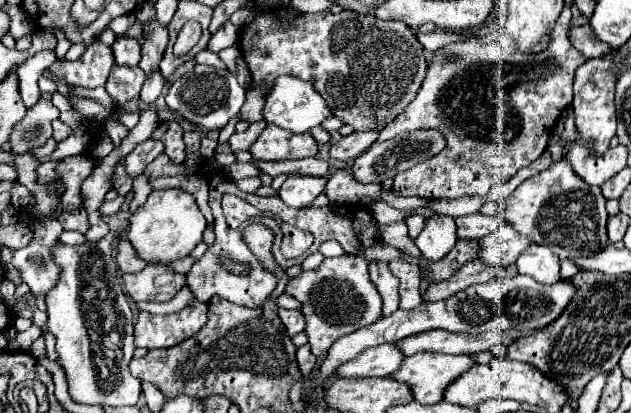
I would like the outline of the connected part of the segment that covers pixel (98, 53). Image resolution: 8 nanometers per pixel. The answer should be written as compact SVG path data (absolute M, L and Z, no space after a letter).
M94 41L92 45L86 47L86 51L80 59L56 61L50 67L50 71L68 85L98 87L98 85L106 83L112 65L114 65L112 47L108 47L100 41Z

